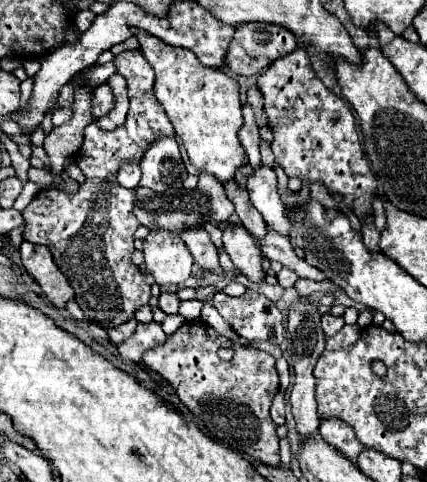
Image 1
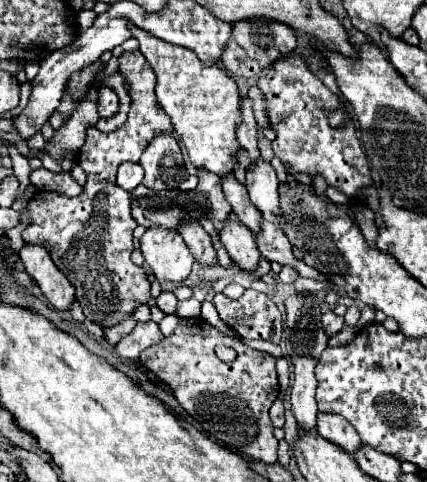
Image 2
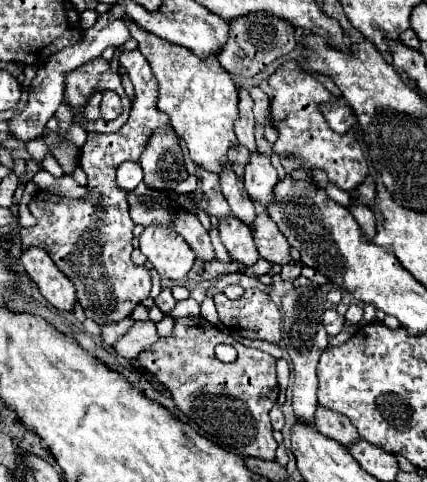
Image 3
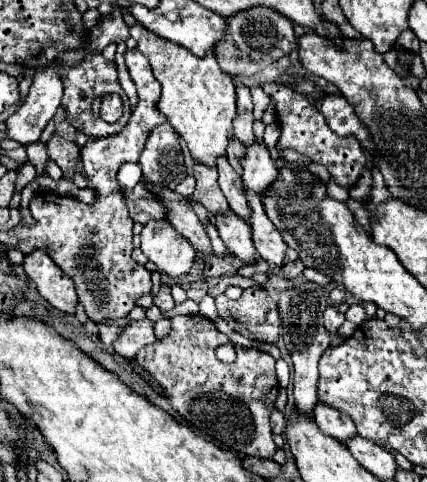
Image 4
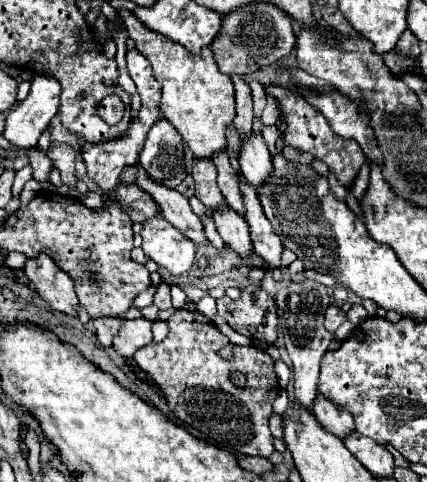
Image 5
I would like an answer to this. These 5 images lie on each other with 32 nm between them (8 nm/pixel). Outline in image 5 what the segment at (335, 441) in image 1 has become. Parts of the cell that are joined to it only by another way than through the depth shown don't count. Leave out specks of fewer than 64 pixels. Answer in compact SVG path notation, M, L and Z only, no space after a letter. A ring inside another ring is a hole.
M322 396L316 398L316 402L312 406L312 414L320 422L320 426L324 426L326 432L338 436L340 440L344 440L344 436L354 432L354 420L352 420L352 416L348 416L350 412L336 408Z

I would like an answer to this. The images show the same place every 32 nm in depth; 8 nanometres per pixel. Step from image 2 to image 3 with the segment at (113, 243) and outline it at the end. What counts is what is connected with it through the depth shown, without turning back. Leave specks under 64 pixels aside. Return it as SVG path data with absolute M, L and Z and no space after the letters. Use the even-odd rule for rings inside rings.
M122 52L120 64L134 84L134 102L128 122L116 134L88 132L86 144L80 150L80 166L88 176L88 198L66 198L50 192L36 192L28 204L36 224L20 230L24 248L44 248L54 264L72 280L86 318L96 324L116 324L124 320L124 316L132 314L134 306L150 296L148 270L130 260L132 230L136 224L128 212L128 192L118 186L110 188L108 182L116 182L116 168L122 162L138 162L156 128L170 126L168 116L156 104L158 82L148 60L140 52ZM94 260L98 266L94 266Z

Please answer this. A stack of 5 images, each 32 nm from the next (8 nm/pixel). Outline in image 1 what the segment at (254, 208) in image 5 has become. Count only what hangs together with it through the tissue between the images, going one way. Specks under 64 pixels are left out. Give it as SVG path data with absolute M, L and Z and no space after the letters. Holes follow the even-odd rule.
M268 228L268 234L266 234L258 244L260 244L262 254L264 254L268 260L280 262L282 266L294 270L300 278L310 278L310 280L316 280L316 282L322 282L322 280L326 278L316 266L310 266L304 258L298 258L298 256L294 254L294 248L292 248L290 240L284 238L284 236L280 236L280 234L274 232L272 228Z

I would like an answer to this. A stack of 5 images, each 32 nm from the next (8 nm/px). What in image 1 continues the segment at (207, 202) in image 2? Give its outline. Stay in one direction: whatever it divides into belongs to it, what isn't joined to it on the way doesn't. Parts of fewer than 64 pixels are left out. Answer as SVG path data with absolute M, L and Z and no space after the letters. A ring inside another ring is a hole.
M204 172L200 174L200 182L196 190L178 190L178 192L162 192L162 194L152 192L148 188L136 190L134 214L140 220L140 224L150 230L168 230L182 234L188 228L202 228L206 222L214 226L224 226L232 222L234 212L236 212L234 204L228 200L224 186L218 180L214 180L214 176Z

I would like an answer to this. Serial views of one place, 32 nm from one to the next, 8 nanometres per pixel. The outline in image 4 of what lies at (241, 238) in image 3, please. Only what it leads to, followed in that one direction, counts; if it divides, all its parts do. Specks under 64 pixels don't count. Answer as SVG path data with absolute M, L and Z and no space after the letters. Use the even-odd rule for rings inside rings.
M236 214L216 216L216 228L232 256L240 258L244 264L252 264L256 260L256 250L250 234L252 230L242 218L238 218Z

